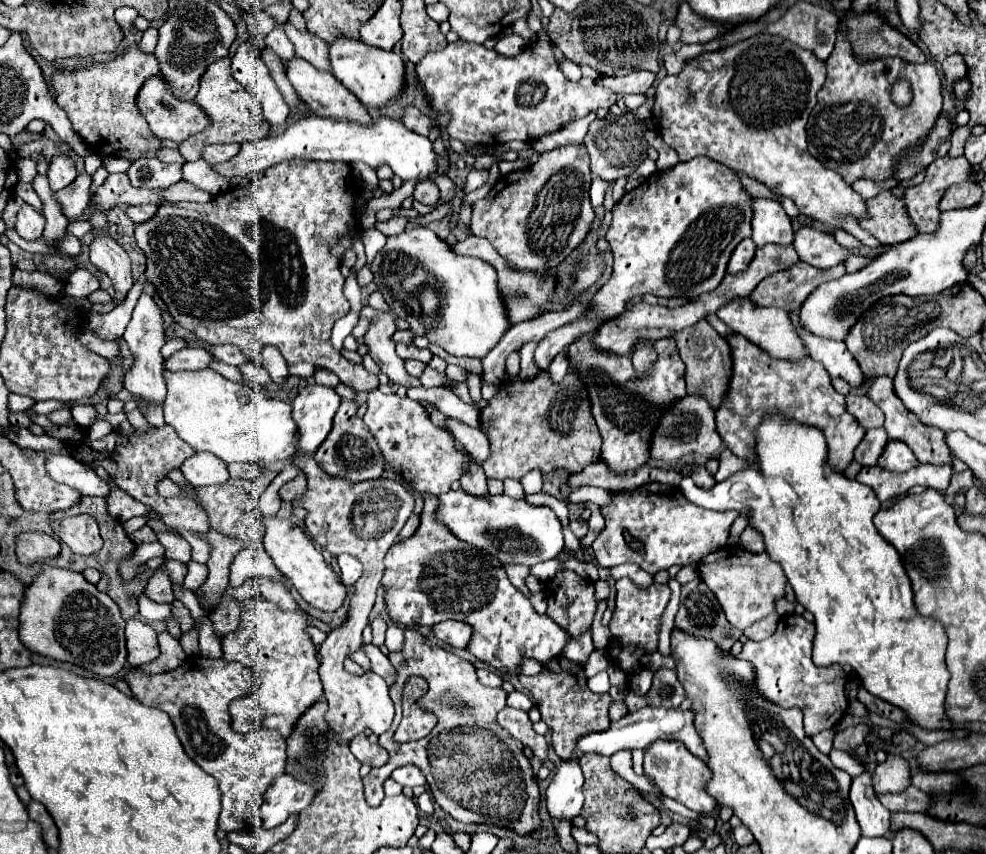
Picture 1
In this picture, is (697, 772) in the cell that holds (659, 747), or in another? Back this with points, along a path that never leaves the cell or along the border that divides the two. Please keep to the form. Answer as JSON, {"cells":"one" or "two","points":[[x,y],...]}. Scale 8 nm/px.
{"cells":"one","points":[[680,754],[686,760]]}

